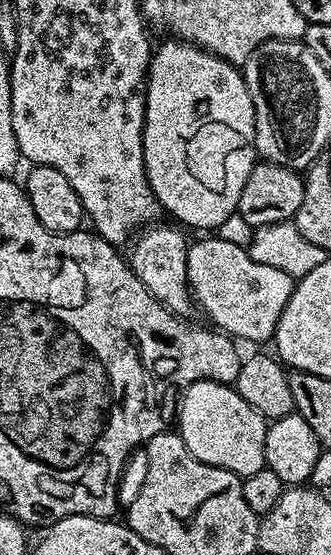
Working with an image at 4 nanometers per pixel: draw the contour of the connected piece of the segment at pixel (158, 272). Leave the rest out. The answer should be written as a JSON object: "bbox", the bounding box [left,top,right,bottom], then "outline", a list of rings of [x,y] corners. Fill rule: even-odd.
{"bbox":[127,223,195,319],"outline":[[[154,223],[136,234],[132,242],[133,250],[127,253],[129,268],[145,284],[147,291],[155,295],[159,303],[163,303],[172,313],[185,319],[190,316],[189,312],[195,309],[193,295],[189,292],[187,263],[185,262],[187,240],[185,241],[184,235],[180,233],[182,230],[176,224],[161,224]]]}

